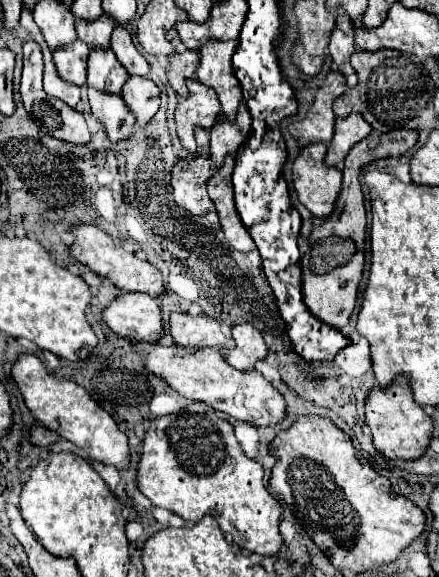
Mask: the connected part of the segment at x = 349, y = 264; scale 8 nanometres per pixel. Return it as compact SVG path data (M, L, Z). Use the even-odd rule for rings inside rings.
M392 130L384 132L380 136L368 136L360 144L356 144L346 160L344 160L344 180L342 190L336 200L336 208L330 216L322 220L320 226L316 226L308 238L310 242L310 258L302 258L302 300L308 306L310 312L324 324L330 324L336 330L342 330L350 314L354 310L358 284L364 270L364 238L366 238L366 210L364 210L364 196L358 182L358 172L362 164L386 156L400 156L406 150L410 150L416 144L416 132L412 130ZM350 246L350 252L344 252L344 248Z

